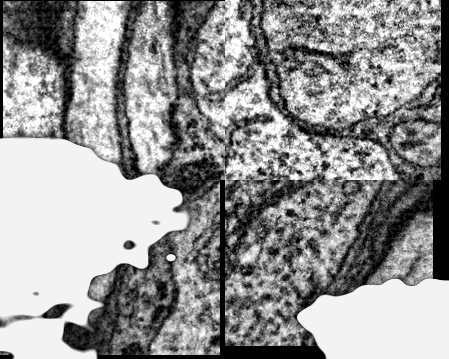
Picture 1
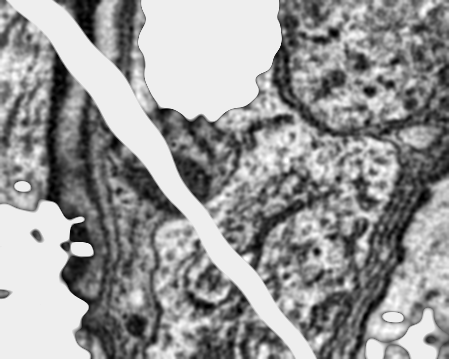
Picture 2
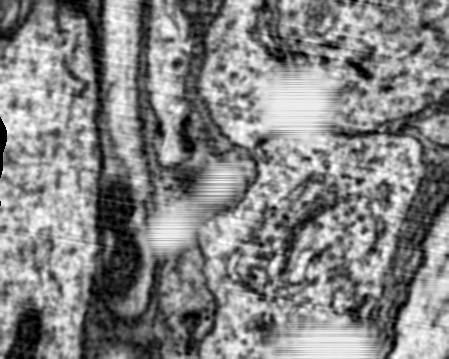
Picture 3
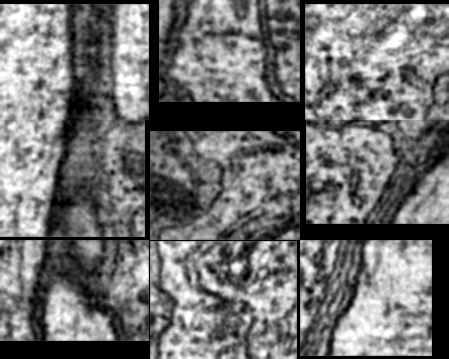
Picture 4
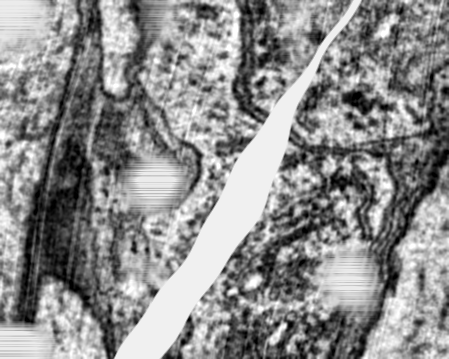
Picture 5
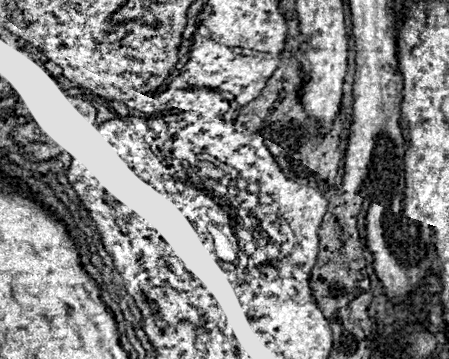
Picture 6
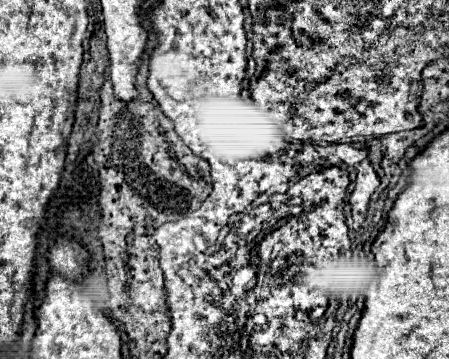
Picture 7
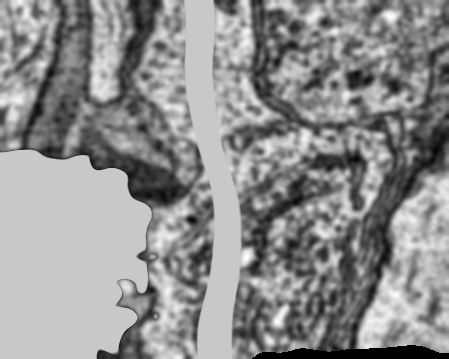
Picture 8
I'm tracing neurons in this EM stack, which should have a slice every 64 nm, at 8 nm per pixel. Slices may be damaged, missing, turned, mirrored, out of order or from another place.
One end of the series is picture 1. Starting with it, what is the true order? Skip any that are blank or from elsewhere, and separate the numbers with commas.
1, 6, 3, 2, 4, 8, 5, 7

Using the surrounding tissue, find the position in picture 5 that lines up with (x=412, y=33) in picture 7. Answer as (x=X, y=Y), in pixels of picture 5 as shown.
(x=416, y=36)

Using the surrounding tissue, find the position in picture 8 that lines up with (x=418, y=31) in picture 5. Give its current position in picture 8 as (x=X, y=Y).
(x=418, y=12)

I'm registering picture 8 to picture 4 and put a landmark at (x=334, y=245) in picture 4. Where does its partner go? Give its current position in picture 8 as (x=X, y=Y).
(x=359, y=232)

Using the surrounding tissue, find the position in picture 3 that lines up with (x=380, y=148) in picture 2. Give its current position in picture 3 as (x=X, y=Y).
(x=399, y=145)

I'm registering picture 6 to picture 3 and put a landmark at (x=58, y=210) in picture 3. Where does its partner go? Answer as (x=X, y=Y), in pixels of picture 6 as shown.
(x=445, y=175)

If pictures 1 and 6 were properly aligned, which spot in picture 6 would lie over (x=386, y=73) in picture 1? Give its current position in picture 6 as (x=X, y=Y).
(x=65, y=37)

